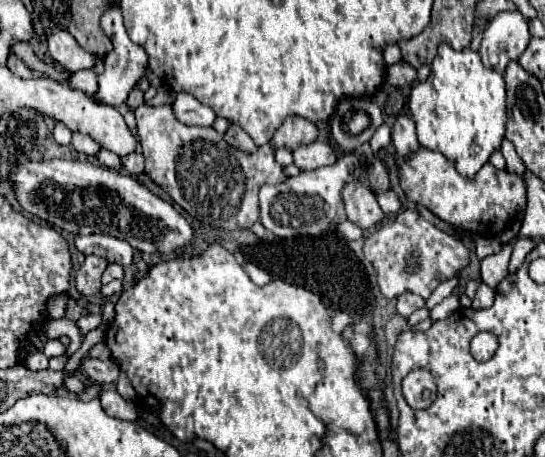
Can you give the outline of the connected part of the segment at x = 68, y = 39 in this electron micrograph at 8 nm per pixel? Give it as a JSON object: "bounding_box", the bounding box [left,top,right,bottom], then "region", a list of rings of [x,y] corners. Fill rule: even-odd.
{"bounding_box":[48,31,96,73],"region":[[[68,31],[54,33],[48,39],[48,51],[52,59],[66,67],[70,73],[76,73],[80,69],[92,69],[96,65],[96,57],[86,53]]]}

